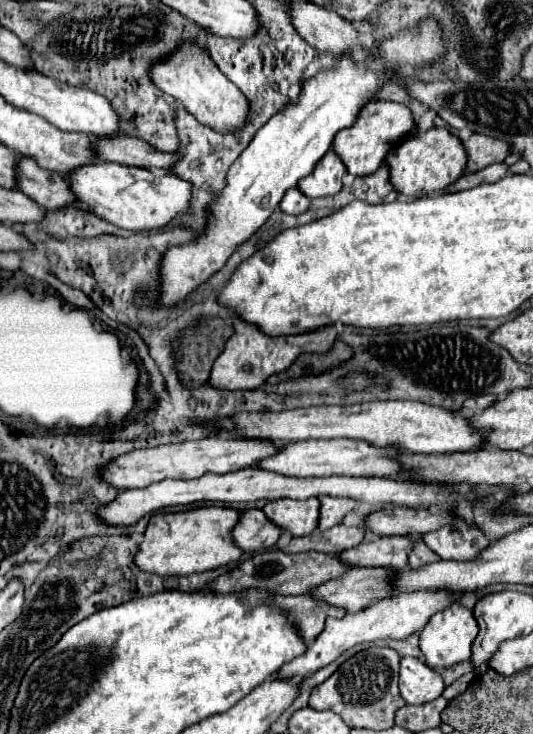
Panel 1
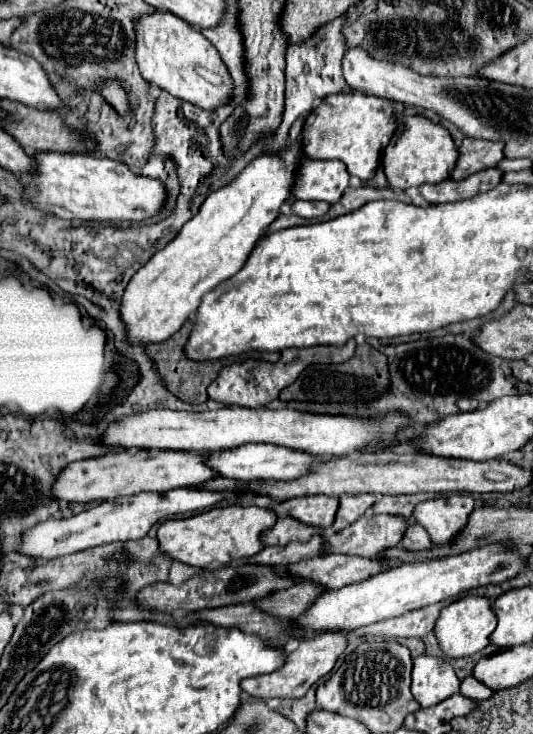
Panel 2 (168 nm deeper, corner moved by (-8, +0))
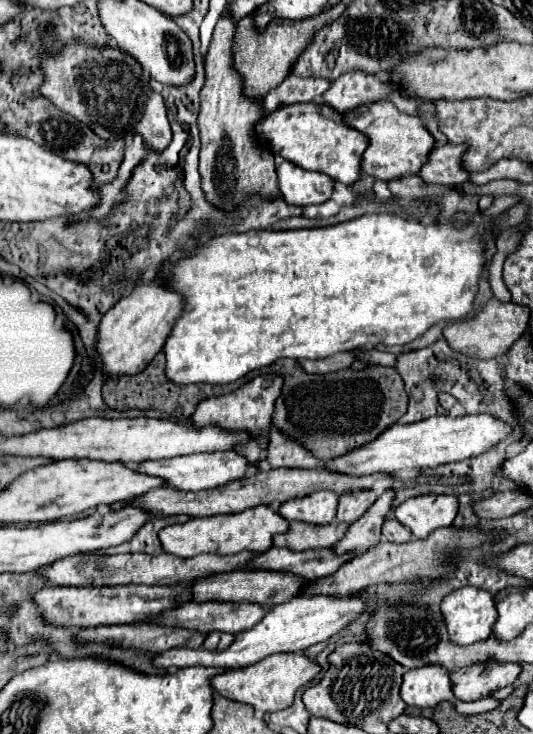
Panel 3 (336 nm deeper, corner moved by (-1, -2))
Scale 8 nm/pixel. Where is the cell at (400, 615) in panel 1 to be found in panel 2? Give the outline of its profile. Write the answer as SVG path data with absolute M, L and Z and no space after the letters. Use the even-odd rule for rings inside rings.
M343 630L305 636L299 642L299 648L295 652L287 654L281 670L275 670L271 674L263 674L263 676L247 678L241 682L241 688L249 696L257 696L257 698L265 698L265 700L267 698L299 698L299 696L305 696L305 692L309 690L311 684L315 684L319 678L323 678L325 674L329 674L333 670L337 658L347 648L347 638L349 638L349 634Z

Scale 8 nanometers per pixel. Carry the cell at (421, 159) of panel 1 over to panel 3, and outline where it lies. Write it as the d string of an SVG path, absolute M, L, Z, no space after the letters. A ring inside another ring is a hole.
M378 100L348 110L344 112L344 122L368 138L368 148L362 154L362 170L384 182L406 174L416 174L428 160L434 146L434 138L426 130L424 122L418 116L400 112L390 100Z

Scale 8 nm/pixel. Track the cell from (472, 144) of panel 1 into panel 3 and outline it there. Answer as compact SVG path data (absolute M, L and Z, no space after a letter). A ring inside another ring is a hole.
M444 144L434 148L420 168L418 176L426 184L440 184L440 186L458 186L468 182L468 172L464 172L460 164L460 156L464 154L464 144Z

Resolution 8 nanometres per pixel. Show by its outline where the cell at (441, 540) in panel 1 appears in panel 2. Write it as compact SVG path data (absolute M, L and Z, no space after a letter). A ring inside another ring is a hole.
M449 496L421 502L415 508L415 522L421 524L435 546L449 546L467 526L475 504L471 496Z

